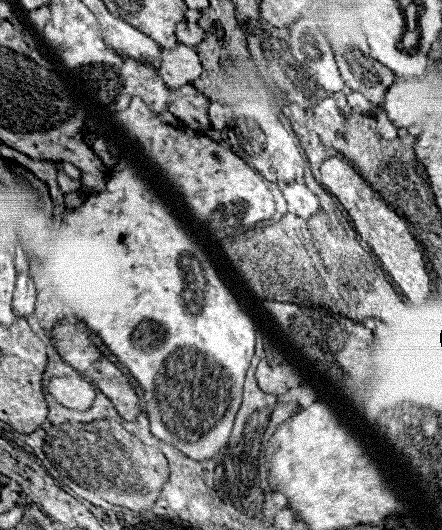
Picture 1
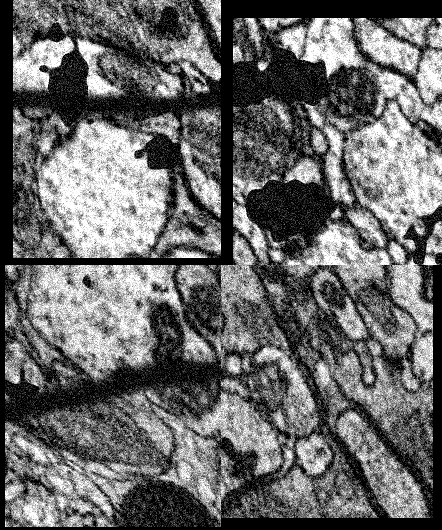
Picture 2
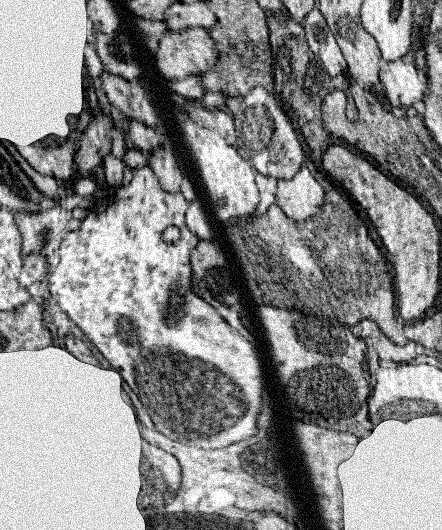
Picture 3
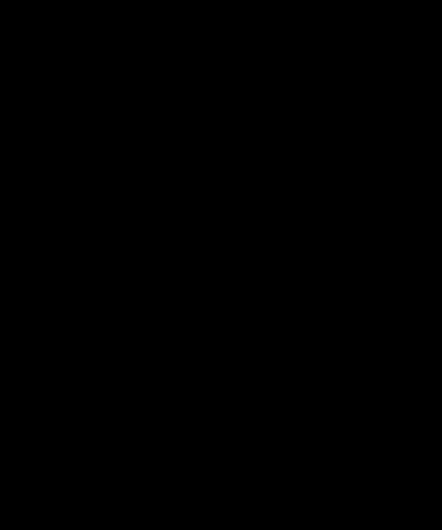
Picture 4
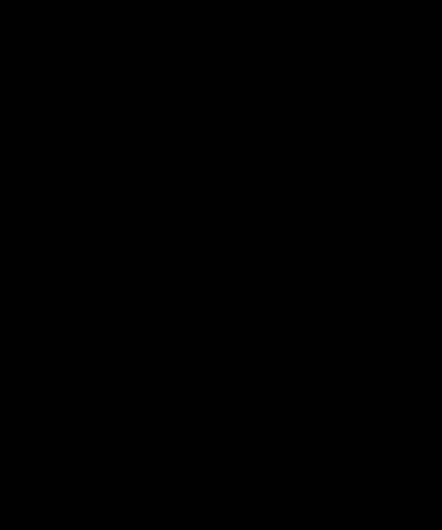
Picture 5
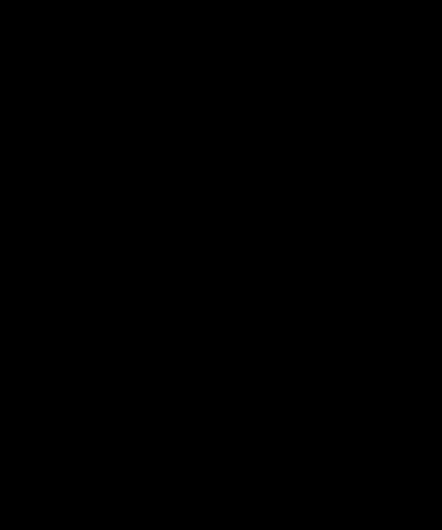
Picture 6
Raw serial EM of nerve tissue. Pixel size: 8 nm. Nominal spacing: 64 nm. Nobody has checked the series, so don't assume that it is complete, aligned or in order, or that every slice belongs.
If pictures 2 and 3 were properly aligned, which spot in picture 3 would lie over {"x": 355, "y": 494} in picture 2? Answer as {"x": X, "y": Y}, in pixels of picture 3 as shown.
{"x": 350, "y": 233}

